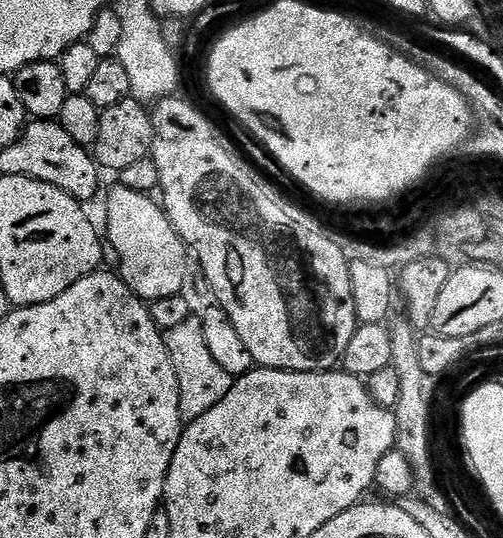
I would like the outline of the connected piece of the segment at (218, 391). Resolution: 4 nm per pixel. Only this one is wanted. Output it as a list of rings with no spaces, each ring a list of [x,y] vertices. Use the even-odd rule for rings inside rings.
[[[197,316],[183,320],[183,324],[164,331],[164,335],[171,364],[175,364],[175,376],[179,380],[181,421],[188,424],[199,420],[203,412],[211,412],[211,408],[215,408],[215,404],[219,404],[219,400],[227,396],[235,378],[221,367],[220,360],[213,355],[213,350],[209,347],[209,338],[205,335],[205,326]]]

